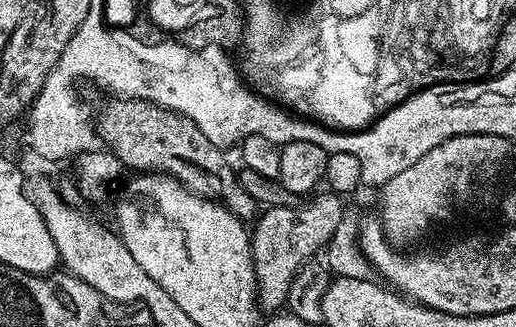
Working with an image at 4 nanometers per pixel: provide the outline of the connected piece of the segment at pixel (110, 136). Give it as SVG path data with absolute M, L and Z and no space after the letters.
M123 96L110 100L114 101L103 107L99 117L97 114L96 128L105 148L115 153L127 170L169 173L189 193L218 202L244 223L253 222L259 216L259 204L241 186L235 167L222 154L223 146L213 145L192 119L145 99Z

